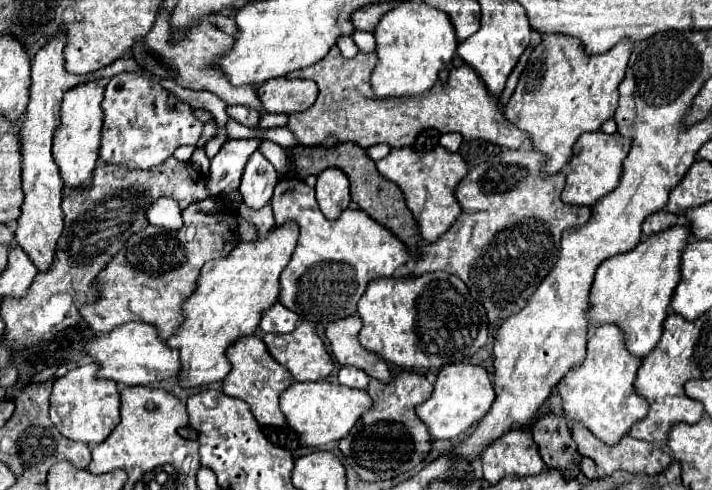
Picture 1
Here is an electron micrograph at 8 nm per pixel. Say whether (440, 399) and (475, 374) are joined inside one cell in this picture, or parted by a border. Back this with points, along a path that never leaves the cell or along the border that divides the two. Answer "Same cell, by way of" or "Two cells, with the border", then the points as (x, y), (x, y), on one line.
Same cell, by way of (457, 392)

